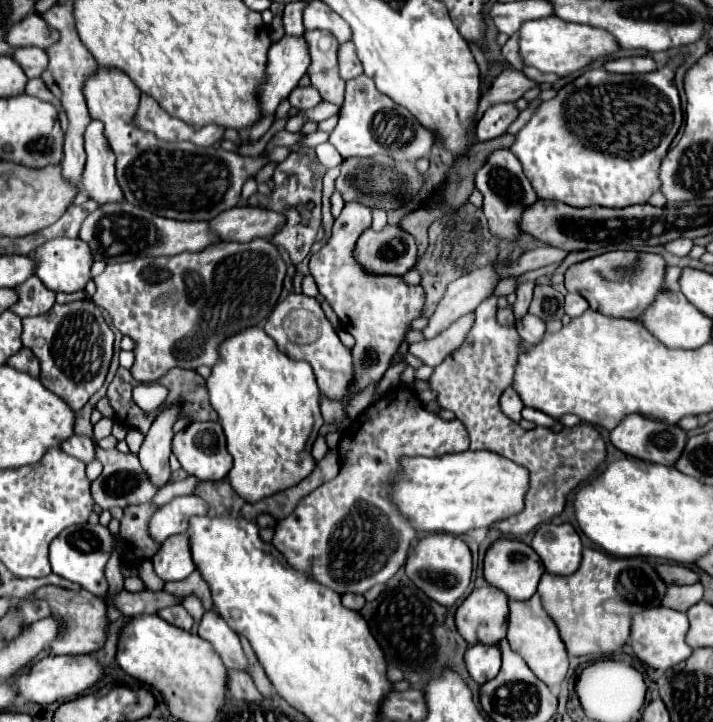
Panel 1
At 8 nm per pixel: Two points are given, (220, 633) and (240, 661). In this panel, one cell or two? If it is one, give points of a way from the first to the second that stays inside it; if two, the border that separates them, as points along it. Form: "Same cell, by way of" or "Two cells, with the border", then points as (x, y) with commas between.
Same cell, by way of (222, 645)

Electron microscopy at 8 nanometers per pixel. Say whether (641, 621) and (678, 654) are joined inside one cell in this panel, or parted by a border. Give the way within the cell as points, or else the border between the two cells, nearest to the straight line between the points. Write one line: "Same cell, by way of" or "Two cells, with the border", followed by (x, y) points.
Same cell, by way of (656, 638)

